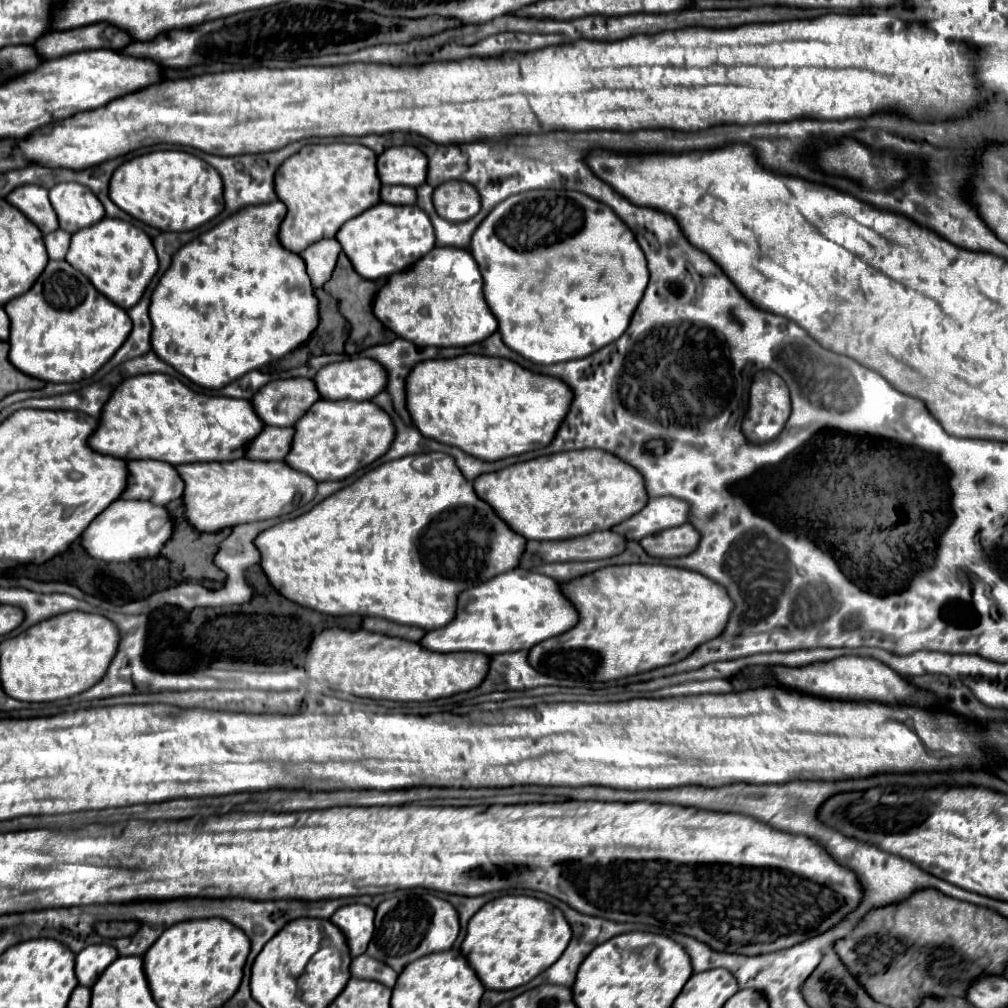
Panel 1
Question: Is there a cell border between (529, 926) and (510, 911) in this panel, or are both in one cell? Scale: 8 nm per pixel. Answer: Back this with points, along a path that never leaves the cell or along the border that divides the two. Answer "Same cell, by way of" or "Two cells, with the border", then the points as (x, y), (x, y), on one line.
Same cell, by way of (523, 913)

